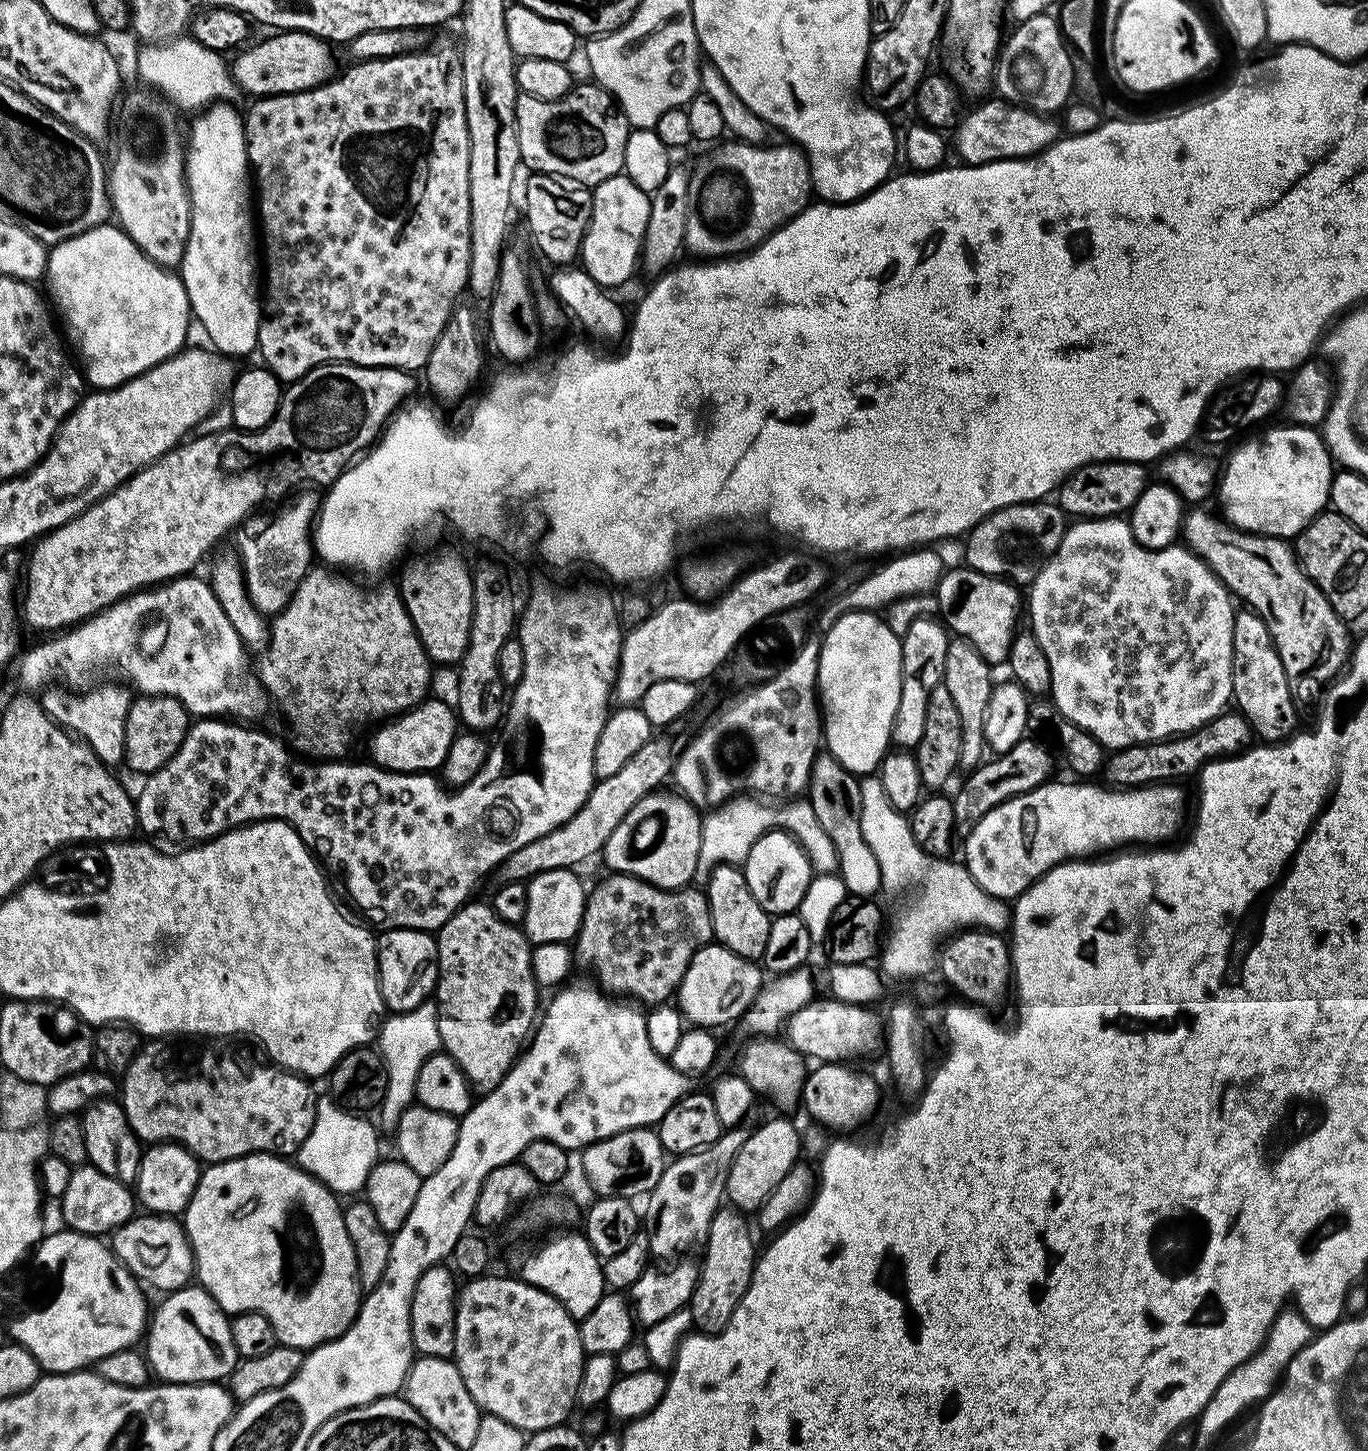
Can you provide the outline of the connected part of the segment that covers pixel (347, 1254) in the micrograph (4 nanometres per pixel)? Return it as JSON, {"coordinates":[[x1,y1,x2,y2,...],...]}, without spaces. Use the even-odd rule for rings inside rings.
{"coordinates":[[251,1152,250,1155,240,1156,237,1160,223,1160,221,1164,208,1164,200,1173,200,1180,193,1192,192,1200,183,1210,182,1223,184,1232,188,1235,188,1245,192,1247,195,1279,199,1287,205,1288,211,1294,214,1302,224,1313,262,1314,268,1319,270,1326,274,1326,276,1339,283,1347,311,1350,340,1339,341,1334,356,1322,356,1317,362,1311,362,1285,360,1277,356,1275,356,1247,352,1244,350,1234,346,1230,341,1201,321,1180,313,1178,299,1164,291,1159,279,1160,278,1157,279,1155,271,1152]]}

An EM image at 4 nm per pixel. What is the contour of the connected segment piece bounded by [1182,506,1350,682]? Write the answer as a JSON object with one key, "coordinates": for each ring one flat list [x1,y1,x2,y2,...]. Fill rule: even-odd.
{"coordinates":[[1192,506,1184,513,1184,522,1182,525,1182,540,1183,543,1191,550,1195,556,1199,556,1200,559,1206,561,1209,568,1211,568,1213,574,1217,576,1223,584,1228,588,1228,591,1232,593,1233,597,1245,600,1247,607,1251,611,1256,612,1264,621,1266,626,1270,630,1272,635,1272,641,1274,646,1278,650,1278,658,1282,658,1282,666,1286,666,1286,674,1288,679,1293,682,1299,682,1303,676,1309,676,1312,680,1324,680,1323,682,1331,681,1333,678,1339,677,1343,673,1346,665,1350,660,1350,640,1348,644,1348,628,1349,625,1345,621,1341,620,1340,615,1334,610,1334,606,1330,606,1330,602,1326,598,1326,594,1322,594,1322,590,1315,582,1309,578,1303,568,1300,566,1299,560,1296,559,1296,553,1293,545,1289,543,1287,539,1279,536,1262,536,1259,532,1241,532,1237,528,1233,528,1230,524,1223,522,1221,519,1215,520,1208,512,1203,512,1203,507]]}

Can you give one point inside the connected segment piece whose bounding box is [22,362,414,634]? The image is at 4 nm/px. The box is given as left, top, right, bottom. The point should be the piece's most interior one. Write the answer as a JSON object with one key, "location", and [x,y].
{"location":[156,526]}

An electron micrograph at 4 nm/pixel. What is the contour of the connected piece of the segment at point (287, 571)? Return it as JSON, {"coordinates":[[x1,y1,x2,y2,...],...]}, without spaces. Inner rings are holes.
{"coordinates":[[304,490,296,494,301,496,293,495,283,505,285,508,261,532,254,533,249,540,240,544,238,560,243,565,245,590,253,606,265,617,275,617,276,613,288,605,304,581,304,575,313,567,313,528,318,515,318,496,312,492,315,491]]}

